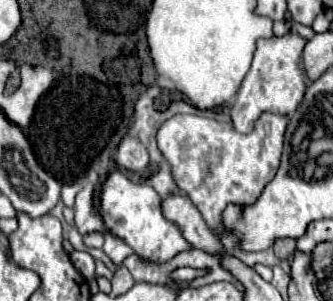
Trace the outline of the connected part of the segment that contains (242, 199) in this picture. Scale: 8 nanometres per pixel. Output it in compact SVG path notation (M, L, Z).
M263 113L251 133L239 133L231 123L219 123L199 115L175 115L159 129L157 143L181 191L191 197L207 225L225 231L221 225L225 205L255 203L263 187L275 177L287 123L287 115Z

